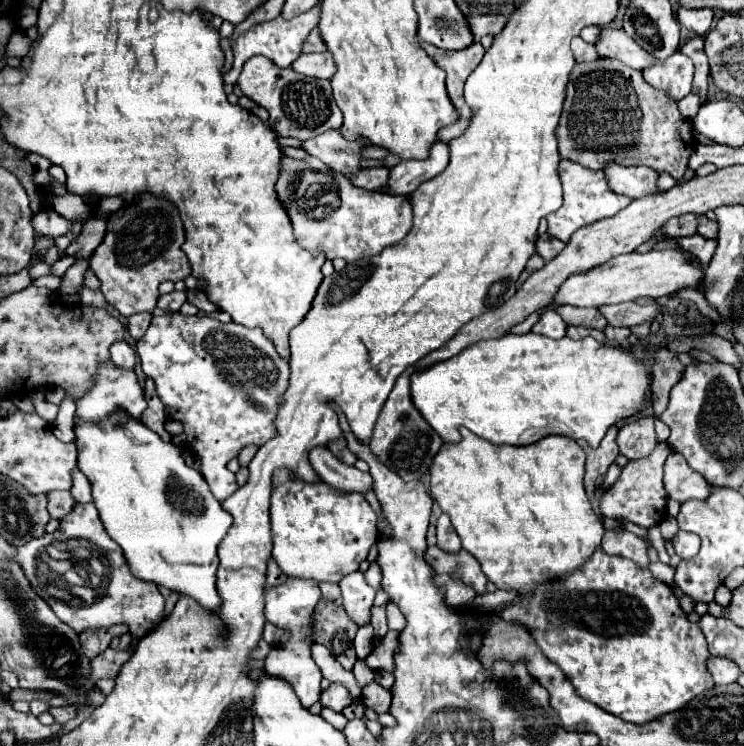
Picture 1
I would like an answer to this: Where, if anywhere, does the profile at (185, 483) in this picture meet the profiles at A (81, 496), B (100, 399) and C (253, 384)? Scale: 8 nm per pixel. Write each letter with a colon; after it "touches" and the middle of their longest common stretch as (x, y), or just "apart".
A: touches (88, 481)
B: touches (109, 415)
C: touches (209, 487)

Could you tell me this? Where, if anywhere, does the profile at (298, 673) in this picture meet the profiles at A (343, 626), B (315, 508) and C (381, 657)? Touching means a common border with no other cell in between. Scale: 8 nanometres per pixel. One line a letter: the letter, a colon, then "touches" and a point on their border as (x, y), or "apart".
A: touches (313, 620)
B: touches (304, 579)
C: apart

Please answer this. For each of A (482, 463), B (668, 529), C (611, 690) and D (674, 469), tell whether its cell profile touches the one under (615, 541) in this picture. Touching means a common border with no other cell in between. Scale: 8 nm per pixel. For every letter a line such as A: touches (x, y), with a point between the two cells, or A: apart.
A: touches (601, 539)
B: apart
C: touches (623, 557)
D: apart

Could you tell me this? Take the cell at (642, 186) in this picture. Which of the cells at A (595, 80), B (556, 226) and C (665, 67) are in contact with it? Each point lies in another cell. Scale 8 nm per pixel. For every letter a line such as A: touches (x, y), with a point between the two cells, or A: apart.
A: touches (631, 166)
B: touches (613, 189)
C: apart

